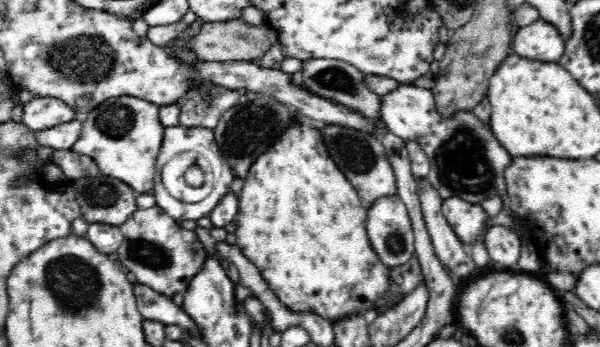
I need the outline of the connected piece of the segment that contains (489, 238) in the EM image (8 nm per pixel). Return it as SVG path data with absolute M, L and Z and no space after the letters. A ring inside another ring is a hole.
M492 224L484 233L483 242L491 261L502 266L504 271L516 270L521 249L520 235L507 226Z

